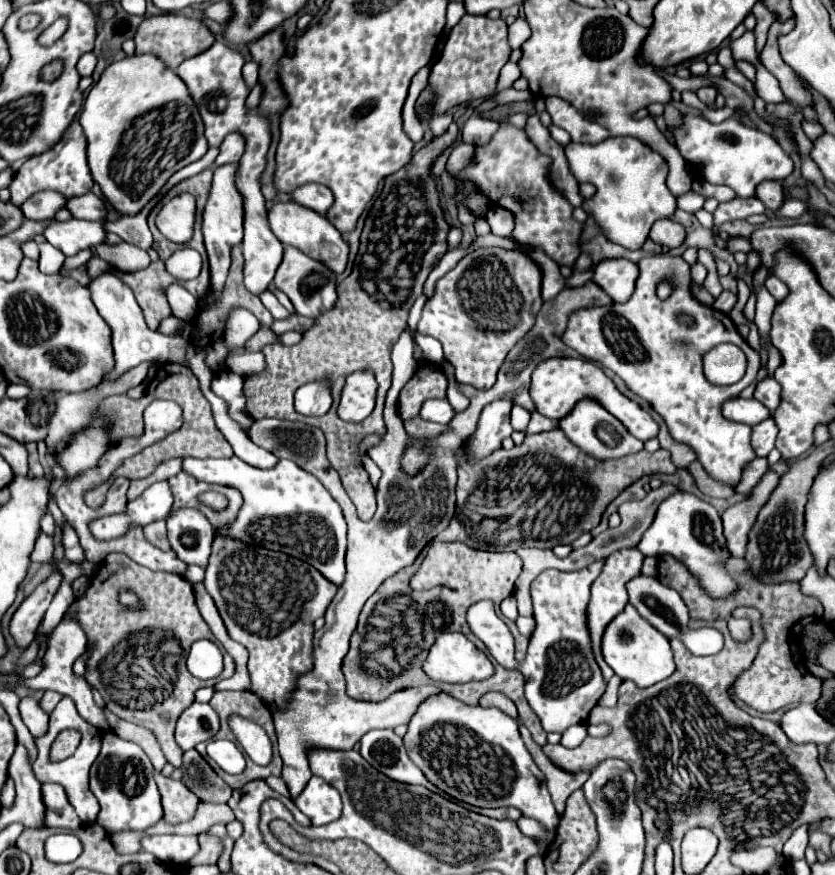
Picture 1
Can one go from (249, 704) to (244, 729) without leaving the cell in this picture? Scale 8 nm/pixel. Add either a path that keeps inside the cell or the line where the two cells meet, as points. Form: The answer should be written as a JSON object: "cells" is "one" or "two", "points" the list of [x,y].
{"cells":"two","points":[[237,743],[236,735],[233,733],[229,723],[233,715],[240,715],[246,720],[251,720],[264,730]]}

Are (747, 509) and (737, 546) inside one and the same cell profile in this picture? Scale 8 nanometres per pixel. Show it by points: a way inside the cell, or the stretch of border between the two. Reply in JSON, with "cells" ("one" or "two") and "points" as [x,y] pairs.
{"cells":"one","points":[[743,529]]}

